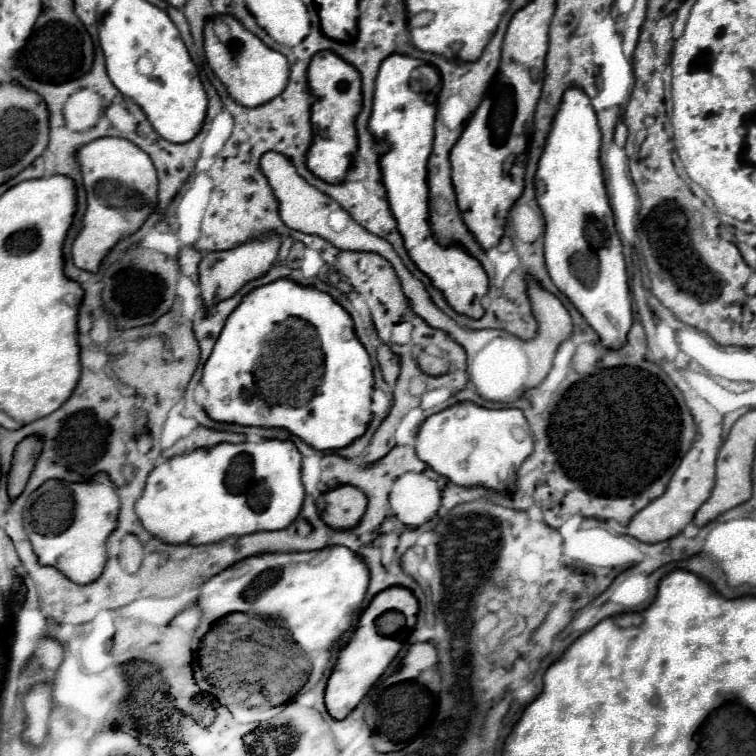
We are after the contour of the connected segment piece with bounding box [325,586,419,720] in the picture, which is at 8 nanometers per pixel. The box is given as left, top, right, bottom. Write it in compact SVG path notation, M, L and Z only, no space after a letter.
M393 586L393 588L387 588L387 590L379 592L371 600L371 604L361 614L359 626L357 626L355 634L351 636L349 644L339 652L335 670L329 676L329 682L327 682L327 688L325 688L325 706L327 706L327 712L333 720L343 720L357 708L357 704L363 700L363 696L369 692L369 688L379 680L379 676L385 672L385 668L391 664L391 660L401 650L399 640L389 638L389 636L379 636L377 630L375 630L375 620L381 614L385 614L387 610L397 610L397 612L405 614L405 620L407 620L409 628L415 626L415 622L417 622L419 606L417 606L415 596L407 588Z

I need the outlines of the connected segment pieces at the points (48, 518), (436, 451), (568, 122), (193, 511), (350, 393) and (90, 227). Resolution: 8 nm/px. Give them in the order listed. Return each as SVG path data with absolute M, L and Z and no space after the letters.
M97 474L89 484L49 480L29 496L23 524L39 564L57 568L75 584L89 584L103 572L105 540L117 526L117 512L119 498L105 474Z
M471 402L455 404L429 416L415 442L417 456L449 482L465 488L483 486L493 492L511 492L517 480L517 468L533 452L529 424L521 410L489 410Z
M569 88L555 114L535 174L537 202L545 222L544 258L553 284L571 300L605 348L623 348L633 326L631 296L621 240L615 232L599 162L601 132L591 98Z
M291 442L217 444L161 462L135 504L143 528L165 544L217 544L229 536L283 530L295 522L305 500L301 454Z
M277 280L255 288L227 318L221 336L205 362L203 388L209 392L203 408L215 422L285 428L315 450L339 450L361 438L371 422L373 368L367 350L357 342L351 316L325 292Z
M97 138L97 140L81 146L75 156L77 156L77 162L81 168L83 186L87 190L87 212L83 216L81 230L79 230L77 238L73 240L71 256L73 256L73 264L77 268L97 272L103 256L117 244L117 240L133 234L157 206L157 172L155 172L151 158L141 148L137 148L133 142L129 142L125 138Z

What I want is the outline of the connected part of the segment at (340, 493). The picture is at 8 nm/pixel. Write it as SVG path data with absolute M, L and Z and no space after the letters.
M341 486L317 498L317 508L331 528L355 528L365 514L367 498L359 488Z

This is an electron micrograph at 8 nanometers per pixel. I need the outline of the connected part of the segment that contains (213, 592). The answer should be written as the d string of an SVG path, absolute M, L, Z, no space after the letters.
M329 546L313 552L261 554L245 558L207 580L201 586L197 606L207 624L213 624L233 612L281 620L281 626L289 628L293 640L297 640L299 648L313 664L313 674L305 684L307 692L321 678L331 658L329 650L333 642L349 630L353 612L365 598L367 582L367 564L345 546Z

